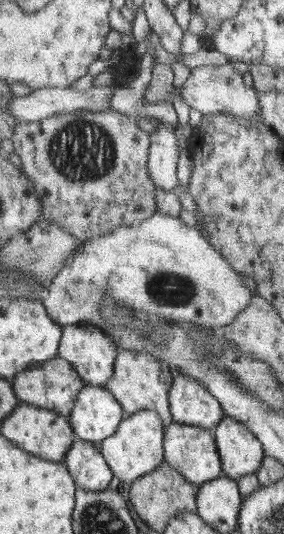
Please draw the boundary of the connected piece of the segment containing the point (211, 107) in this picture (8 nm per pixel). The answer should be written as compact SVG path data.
M228 64L219 67L209 65L192 69L190 76L177 93L189 108L192 107L203 115L231 112L235 115L244 115L244 117L259 118L262 121L259 91L245 85L241 72Z

